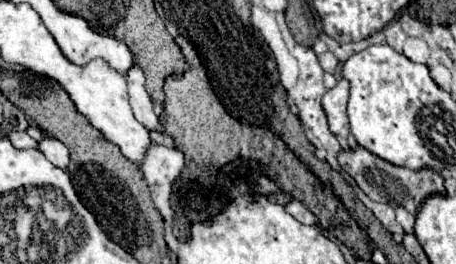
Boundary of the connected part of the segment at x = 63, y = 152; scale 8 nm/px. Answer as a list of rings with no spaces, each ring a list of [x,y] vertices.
[[[46,137],[42,143],[40,143],[40,151],[46,155],[46,159],[56,165],[58,169],[68,169],[68,163],[70,163],[70,153],[68,153],[68,147],[62,145],[58,139],[50,139]]]

